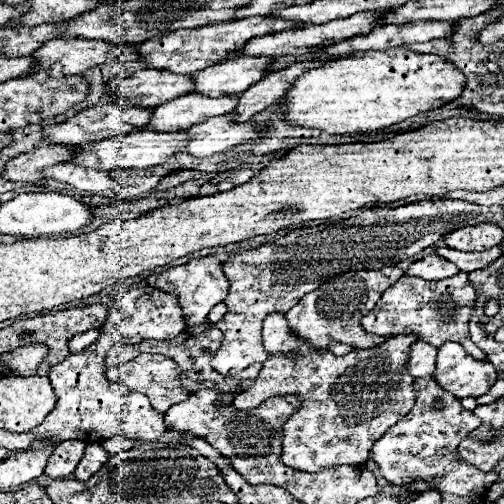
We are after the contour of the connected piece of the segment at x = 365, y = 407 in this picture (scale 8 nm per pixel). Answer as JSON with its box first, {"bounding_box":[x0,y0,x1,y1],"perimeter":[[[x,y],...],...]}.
{"bounding_box":[236,314,416,472],"perimeter":[[[272,314],[264,320],[262,330],[262,342],[266,352],[270,354],[264,362],[264,368],[256,382],[240,392],[236,396],[236,408],[252,410],[264,404],[268,398],[274,396],[286,396],[296,394],[296,398],[302,402],[300,410],[296,410],[286,424],[282,426],[282,464],[290,466],[294,470],[302,472],[320,472],[324,468],[336,468],[336,466],[362,466],[368,460],[372,444],[400,418],[406,416],[406,412],[414,404],[414,392],[412,392],[412,380],[404,372],[404,364],[408,362],[408,344],[416,342],[416,336],[396,336],[392,340],[386,340],[380,348],[374,350],[354,350],[348,356],[336,358],[332,352],[312,352],[308,344],[302,340],[296,340],[292,336],[292,330],[288,328],[284,314]]]}

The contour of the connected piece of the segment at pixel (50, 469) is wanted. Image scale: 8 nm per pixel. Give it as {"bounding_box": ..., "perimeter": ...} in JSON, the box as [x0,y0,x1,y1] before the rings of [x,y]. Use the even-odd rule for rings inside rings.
{"bounding_box":[44,440,86,478],"perimeter":[[[64,440],[56,446],[54,454],[48,458],[44,474],[50,478],[66,478],[78,466],[86,444],[82,440]]]}

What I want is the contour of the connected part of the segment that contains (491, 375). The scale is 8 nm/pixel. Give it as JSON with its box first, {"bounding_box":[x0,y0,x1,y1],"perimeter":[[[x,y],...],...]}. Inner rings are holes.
{"bounding_box":[434,342,496,400],"perimeter":[[[446,342],[438,348],[434,378],[444,390],[460,400],[468,396],[478,398],[494,384],[496,370],[490,362],[468,356],[460,344]]]}

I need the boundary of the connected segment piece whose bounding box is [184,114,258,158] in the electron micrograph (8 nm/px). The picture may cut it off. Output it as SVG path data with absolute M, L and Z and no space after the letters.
M228 114L214 116L212 120L206 120L202 124L196 124L188 130L188 146L184 148L190 156L212 156L216 152L230 150L236 144L242 144L246 140L258 138L254 132L254 126L250 122L244 124L232 124L228 120Z

